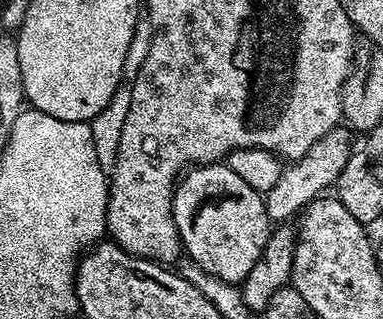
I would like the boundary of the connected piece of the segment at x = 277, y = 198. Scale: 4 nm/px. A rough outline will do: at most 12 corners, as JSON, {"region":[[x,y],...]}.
{"region":[[340,129],[282,169],[264,195],[284,223],[336,187],[351,153]]}

